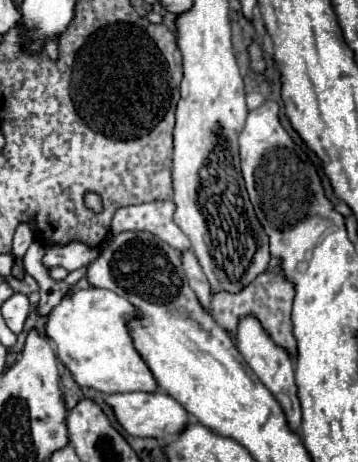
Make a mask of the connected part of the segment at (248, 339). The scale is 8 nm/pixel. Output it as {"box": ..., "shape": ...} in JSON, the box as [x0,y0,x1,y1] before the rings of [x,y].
{"box":[235,318,301,432],"shape":[[[243,318],[239,322],[239,330],[235,334],[235,342],[239,352],[243,354],[243,358],[247,360],[247,364],[251,366],[251,370],[257,374],[257,378],[269,388],[269,392],[275,396],[275,400],[281,404],[289,428],[293,432],[297,432],[301,428],[301,404],[297,398],[297,384],[295,384],[295,370],[293,370],[293,362],[289,358],[289,354],[279,348],[277,344],[273,344],[273,340],[263,332],[261,324],[255,318]]]}

